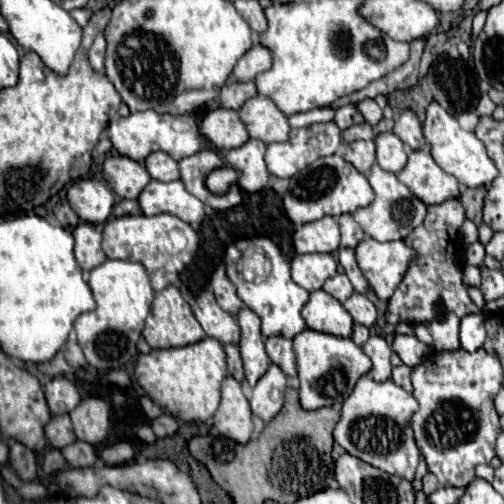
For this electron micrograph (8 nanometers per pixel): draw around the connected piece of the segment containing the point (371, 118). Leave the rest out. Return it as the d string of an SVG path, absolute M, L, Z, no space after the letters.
M369 98L359 102L359 112L363 114L363 118L365 118L371 126L375 126L375 124L383 118L383 110L377 106L375 100L369 100Z

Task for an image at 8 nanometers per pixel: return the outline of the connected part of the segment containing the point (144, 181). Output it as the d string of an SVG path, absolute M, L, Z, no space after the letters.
M107 156L103 162L103 178L121 198L137 198L149 184L151 176L145 166L127 156Z

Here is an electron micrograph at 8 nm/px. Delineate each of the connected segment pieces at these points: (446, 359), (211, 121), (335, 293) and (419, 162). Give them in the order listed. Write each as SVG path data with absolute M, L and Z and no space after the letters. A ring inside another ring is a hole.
M457 348L453 352L431 352L425 362L413 368L411 384L419 408L413 414L411 428L415 432L421 456L425 458L429 472L437 476L441 488L467 486L475 478L475 466L489 464L491 458L495 456L495 440L497 434L501 432L501 426L499 414L493 408L493 398L501 390L501 380L503 380L501 362L485 348L479 348L475 352L465 352L463 348Z
M215 108L209 114L205 114L199 132L217 148L217 150L229 150L239 148L249 140L249 134L235 110Z
M337 272L335 276L331 276L325 284L323 284L323 290L329 292L333 298L337 298L339 302L345 302L351 294L353 294L353 286L347 278L345 272Z
M427 150L409 152L409 160L397 178L427 206L441 204L459 196L459 182L455 176L443 172Z

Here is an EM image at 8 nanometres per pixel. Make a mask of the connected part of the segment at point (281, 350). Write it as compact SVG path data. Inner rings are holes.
M271 336L265 340L267 356L273 364L277 364L287 376L297 376L297 364L293 354L293 344L289 338L283 336Z

